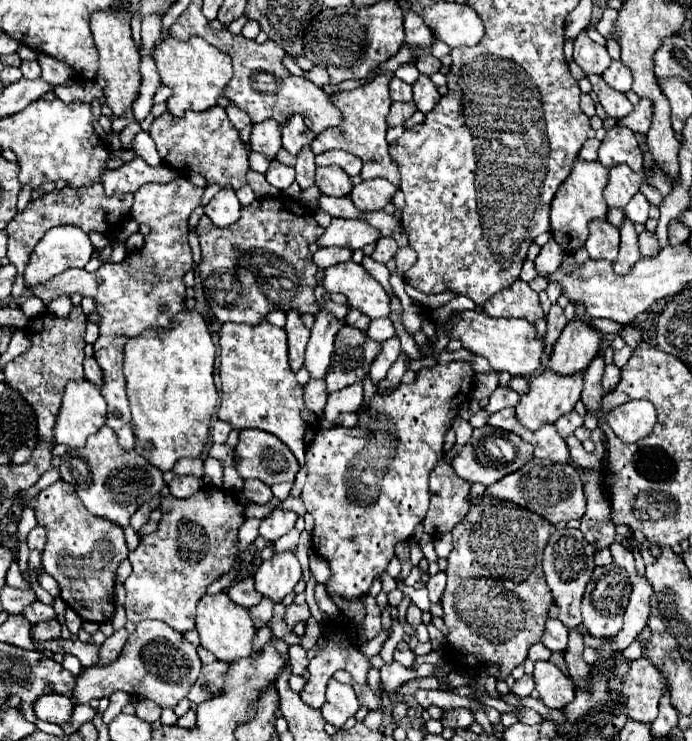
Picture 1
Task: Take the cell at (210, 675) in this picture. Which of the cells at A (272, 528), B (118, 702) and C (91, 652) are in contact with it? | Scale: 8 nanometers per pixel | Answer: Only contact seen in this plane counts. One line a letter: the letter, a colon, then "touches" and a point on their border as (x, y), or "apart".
A: apart
B: apart
C: apart

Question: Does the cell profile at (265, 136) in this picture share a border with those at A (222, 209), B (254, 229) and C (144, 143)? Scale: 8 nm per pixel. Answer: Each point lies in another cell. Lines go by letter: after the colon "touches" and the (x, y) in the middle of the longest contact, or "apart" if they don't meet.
A: apart
B: apart
C: apart

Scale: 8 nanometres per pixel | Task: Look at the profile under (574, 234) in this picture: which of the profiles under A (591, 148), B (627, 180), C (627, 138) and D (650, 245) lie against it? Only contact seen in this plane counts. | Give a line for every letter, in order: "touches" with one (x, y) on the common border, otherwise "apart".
A: touches (586, 160)
B: touches (604, 189)
C: touches (602, 165)
D: apart

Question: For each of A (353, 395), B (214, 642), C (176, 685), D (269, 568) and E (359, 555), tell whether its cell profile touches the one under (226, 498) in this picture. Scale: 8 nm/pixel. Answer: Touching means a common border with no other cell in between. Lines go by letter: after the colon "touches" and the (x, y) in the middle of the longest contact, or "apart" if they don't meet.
A: apart
B: touches (196, 610)
C: touches (162, 622)
D: apart
E: apart

